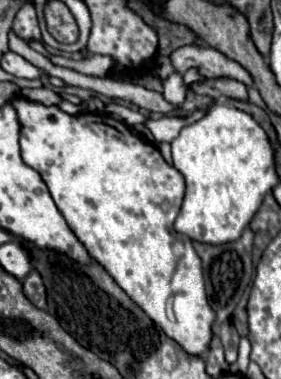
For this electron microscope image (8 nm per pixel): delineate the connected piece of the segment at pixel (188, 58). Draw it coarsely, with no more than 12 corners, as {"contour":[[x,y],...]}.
{"contour":[[206,45],[180,47],[170,55],[178,73],[196,67],[208,79],[254,83],[236,61]]}

